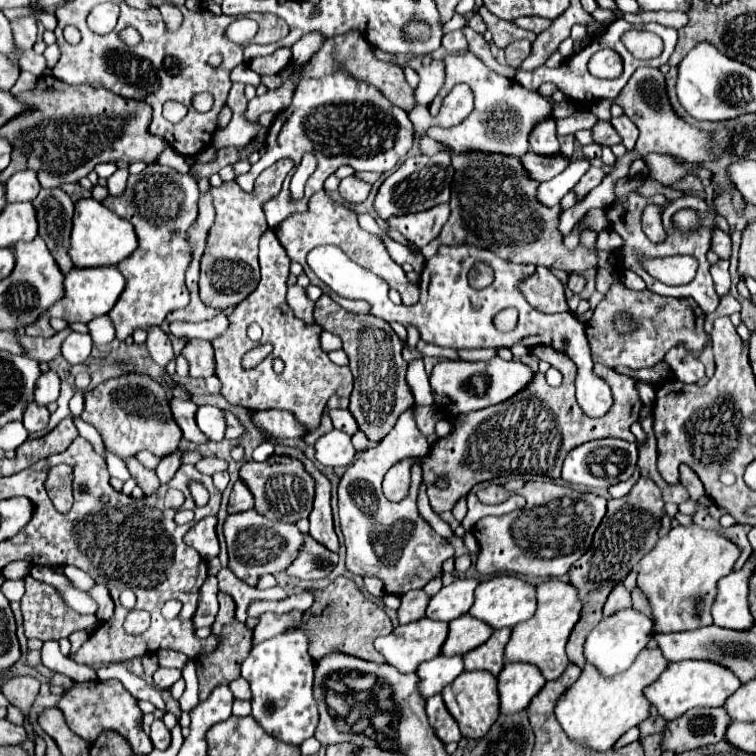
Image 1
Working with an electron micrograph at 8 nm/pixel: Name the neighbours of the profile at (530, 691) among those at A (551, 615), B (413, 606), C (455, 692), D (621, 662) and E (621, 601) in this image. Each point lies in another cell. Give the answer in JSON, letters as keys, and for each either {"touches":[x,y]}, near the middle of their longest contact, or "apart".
{"A":{"touches":[529,663]},"B":"apart","C":{"touches":[498,696]},"D":"apart","E":"apart"}

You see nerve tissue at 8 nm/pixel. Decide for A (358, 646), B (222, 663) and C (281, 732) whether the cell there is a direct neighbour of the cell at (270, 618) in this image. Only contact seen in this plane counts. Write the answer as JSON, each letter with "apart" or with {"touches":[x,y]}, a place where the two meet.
{"A":{"touches":[298,621]},"B":{"touches":[251,637]},"C":{"touches":[269,638]}}

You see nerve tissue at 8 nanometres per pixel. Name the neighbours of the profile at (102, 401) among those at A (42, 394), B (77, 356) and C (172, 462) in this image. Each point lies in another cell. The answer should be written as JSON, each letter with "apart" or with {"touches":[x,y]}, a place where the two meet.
{"A":"apart","B":"apart","C":{"touches":[169,454]}}

